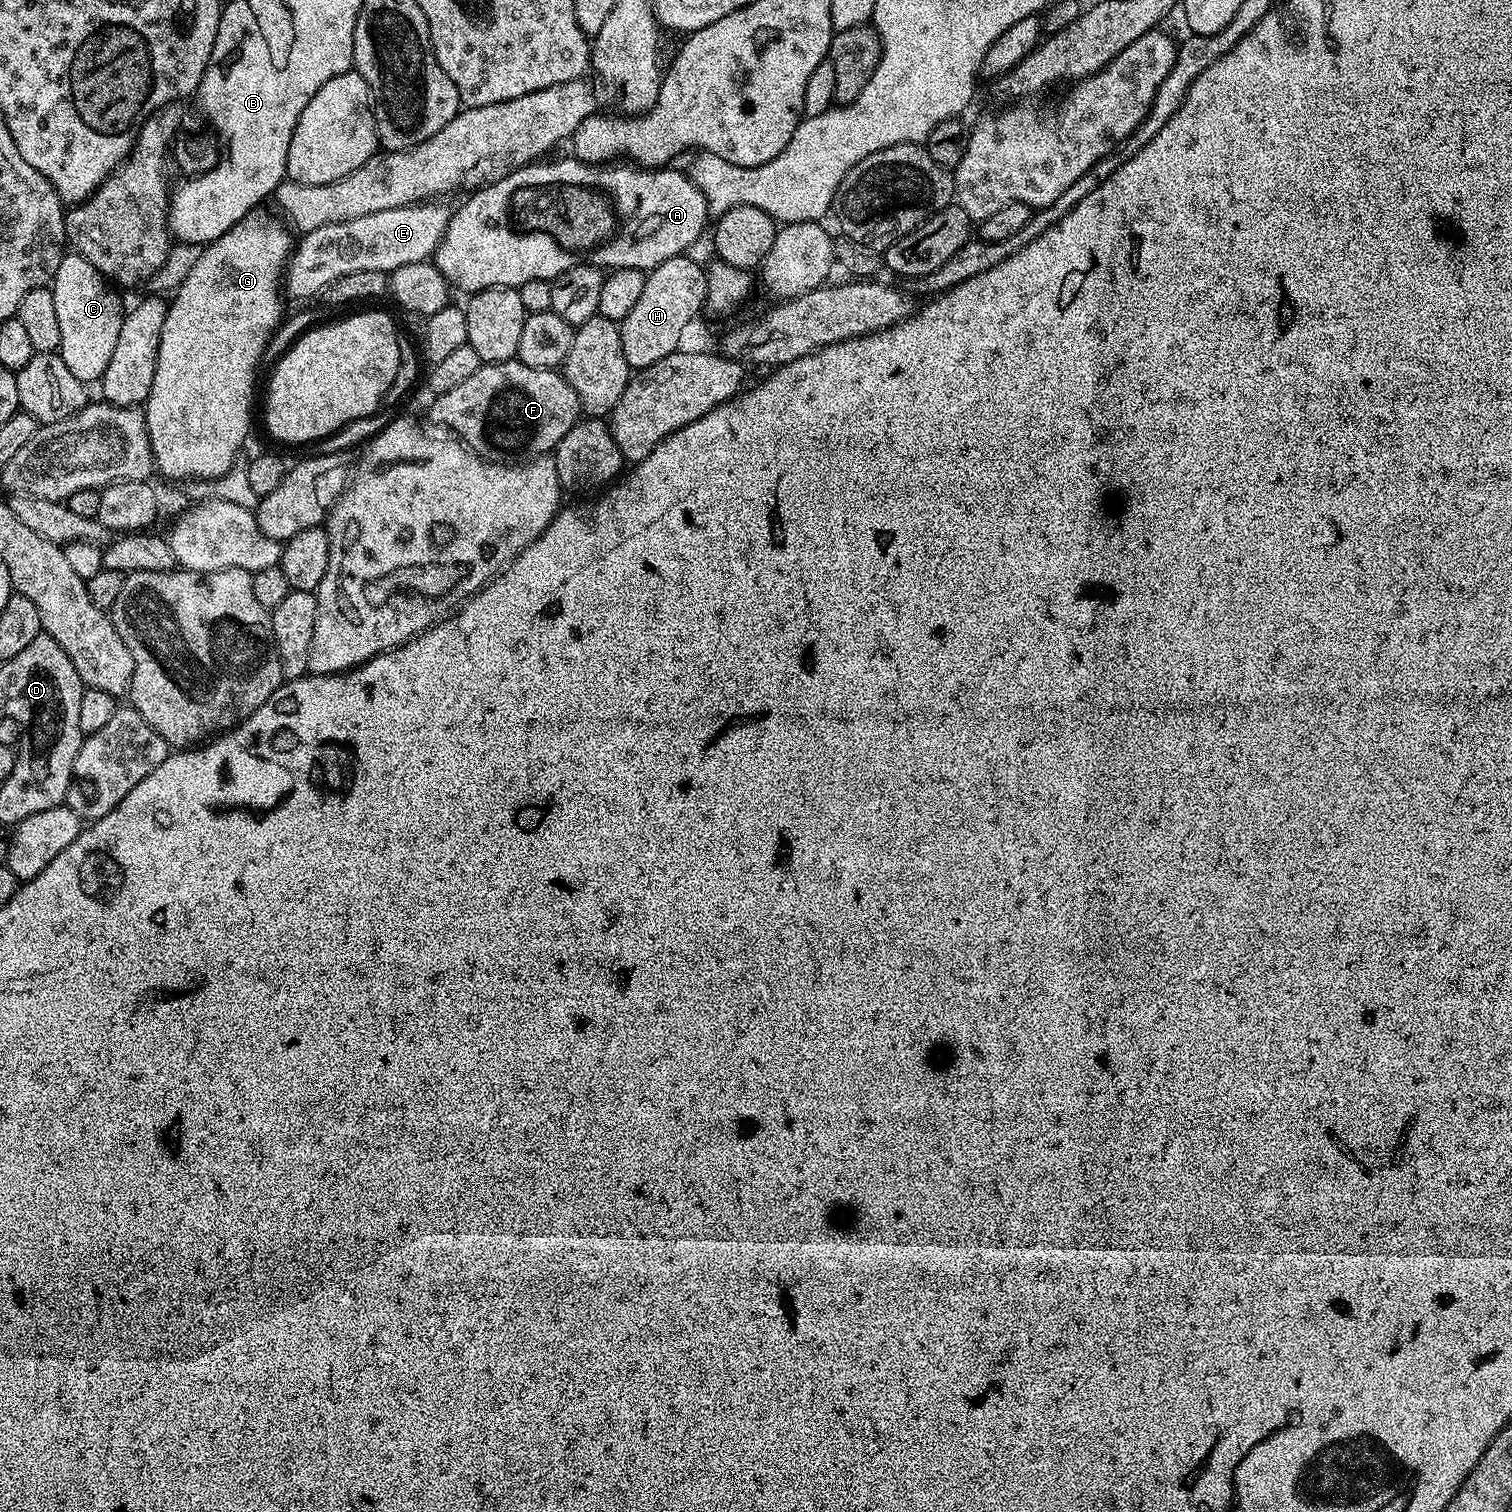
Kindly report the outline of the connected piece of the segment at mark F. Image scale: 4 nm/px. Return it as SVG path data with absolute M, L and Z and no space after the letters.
M515 358L497 364L481 363L480 369L468 381L454 386L454 390L446 394L436 396L433 401L432 409L428 412L429 418L457 432L452 434L459 437L476 455L493 462L527 462L537 456L549 455L558 442L566 438L566 430L570 430L582 416L578 394L563 374L551 368L526 366Z

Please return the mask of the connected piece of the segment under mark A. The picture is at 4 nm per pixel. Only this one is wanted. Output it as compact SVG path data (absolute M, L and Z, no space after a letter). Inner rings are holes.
M575 158L568 160L552 160L549 164L545 162L533 162L525 164L523 168L516 169L508 175L495 180L492 184L485 184L484 187L475 189L472 196L457 212L451 213L448 229L440 240L434 253L434 263L447 278L453 289L461 288L464 294L481 292L487 288L515 288L535 280L553 281L561 276L566 270L570 270L579 264L593 264L596 268L611 270L613 268L643 268L651 270L657 268L662 262L666 262L675 256L683 256L689 251L688 247L699 238L704 232L704 227L710 224L706 198L698 186L683 171L675 172L675 167L665 166L662 168L642 168L639 166L627 166L628 168L608 168L599 164L583 164Z

